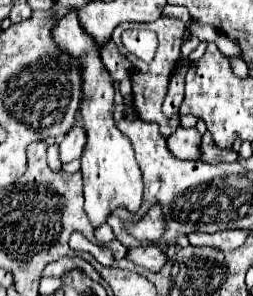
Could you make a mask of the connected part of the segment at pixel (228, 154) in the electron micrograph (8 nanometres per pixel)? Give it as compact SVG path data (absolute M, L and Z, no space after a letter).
M209 131L205 133L205 143L201 145L201 159L207 163L219 163L219 161L235 161L237 159L237 151L235 149L217 149L217 145L213 145L213 139L209 137Z

